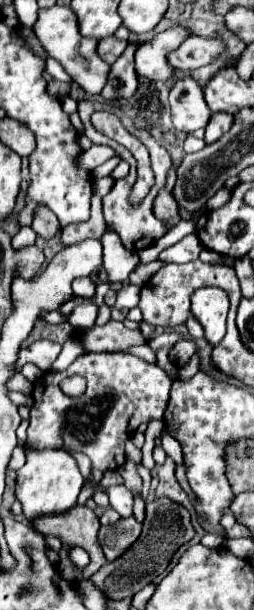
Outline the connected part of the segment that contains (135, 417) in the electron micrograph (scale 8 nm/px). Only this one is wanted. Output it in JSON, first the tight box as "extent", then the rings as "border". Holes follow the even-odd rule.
{"extent":[22,353,172,485],"border":[[[90,353],[78,357],[66,371],[62,373],[44,373],[34,383],[34,407],[30,411],[30,429],[26,433],[26,441],[22,443],[24,449],[66,449],[66,451],[80,451],[86,453],[92,461],[92,471],[88,483],[96,485],[108,469],[118,469],[126,457],[124,457],[124,441],[138,429],[140,423],[144,423],[144,417],[148,417],[148,423],[152,419],[162,419],[168,403],[172,379],[154,363],[148,363],[134,355],[124,353]],[[70,375],[82,375],[88,381],[88,389],[78,397],[68,397],[60,389],[60,381]]]}

